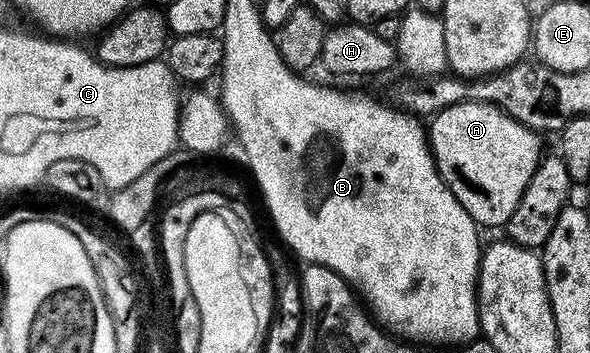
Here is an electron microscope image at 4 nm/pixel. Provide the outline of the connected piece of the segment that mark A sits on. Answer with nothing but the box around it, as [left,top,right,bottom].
[427,100,542,228]

